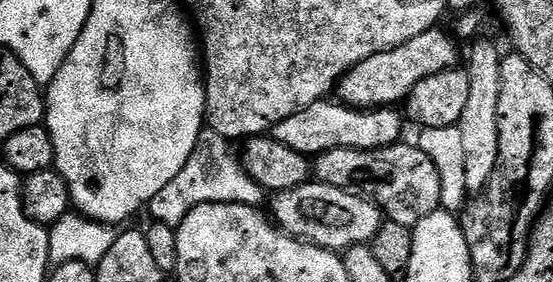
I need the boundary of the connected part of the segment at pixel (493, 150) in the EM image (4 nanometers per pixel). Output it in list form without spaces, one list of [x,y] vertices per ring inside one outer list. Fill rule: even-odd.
[[[478,38],[472,42],[469,55],[469,64],[465,70],[468,73],[468,84],[470,96],[467,97],[466,108],[458,123],[462,134],[462,148],[466,157],[466,178],[470,194],[478,195],[489,187],[495,171],[499,169],[499,129],[498,129],[498,107],[499,107],[499,85],[502,83],[501,60],[496,45],[485,39]]]

